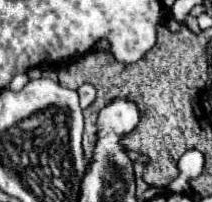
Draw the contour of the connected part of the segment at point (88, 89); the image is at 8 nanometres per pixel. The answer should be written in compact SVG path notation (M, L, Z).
M90 84L80 86L80 88L78 88L78 94L80 94L80 106L82 106L82 108L88 108L88 106L94 102L94 98L96 98L96 90L94 90L94 86L90 86Z

